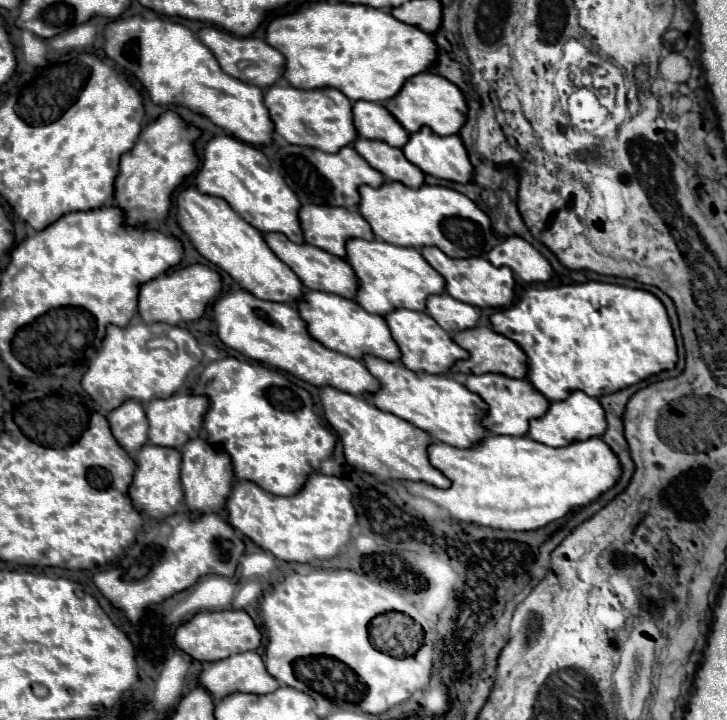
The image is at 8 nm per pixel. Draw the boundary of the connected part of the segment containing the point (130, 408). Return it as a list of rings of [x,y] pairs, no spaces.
[[[125,400],[121,406],[107,414],[115,440],[127,450],[135,452],[147,442],[149,422],[143,406],[137,400]]]

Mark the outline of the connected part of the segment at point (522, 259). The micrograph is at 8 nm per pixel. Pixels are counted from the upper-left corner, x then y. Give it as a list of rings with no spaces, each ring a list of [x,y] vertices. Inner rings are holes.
[[[519,236],[505,238],[487,258],[493,266],[511,268],[513,274],[525,282],[547,282],[553,276],[553,268],[547,258]]]

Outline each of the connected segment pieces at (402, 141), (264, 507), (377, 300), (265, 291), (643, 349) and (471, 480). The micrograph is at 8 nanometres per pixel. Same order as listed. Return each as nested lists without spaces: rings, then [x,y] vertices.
[[[359,100],[353,104],[353,120],[359,136],[371,140],[385,140],[395,148],[403,148],[409,140],[409,132],[399,120],[379,102]]]
[[[313,472],[305,486],[293,496],[275,496],[253,482],[237,482],[227,500],[229,524],[251,538],[259,548],[287,562],[311,562],[333,558],[349,540],[357,512],[351,502],[351,490],[337,476]]]
[[[359,240],[347,242],[347,262],[359,278],[357,302],[371,314],[385,316],[399,308],[423,312],[427,296],[445,292],[445,278],[429,266],[429,262],[415,248],[399,248],[383,240]]]
[[[185,188],[177,196],[177,210],[179,226],[191,238],[197,252],[211,264],[225,270],[243,290],[255,298],[281,304],[297,304],[303,298],[303,284],[295,272],[273,254],[263,234],[233,212],[225,200],[205,196],[195,188]]]
[[[605,282],[529,288],[511,306],[497,310],[491,326],[525,350],[531,368],[527,380],[551,402],[565,400],[575,390],[599,398],[677,364],[667,310],[655,294],[641,288]]]
[[[489,434],[487,438],[483,438],[479,446],[471,450],[461,450],[443,442],[435,442],[429,446],[429,460],[453,482],[451,488],[439,490],[423,482],[403,482],[411,494],[423,496],[435,502],[437,506],[449,510],[455,520],[473,522],[489,528],[509,528],[509,530],[535,530],[553,520],[559,520],[567,512],[595,502],[621,478],[618,458],[601,438],[589,438],[585,442],[573,442],[563,448],[551,448],[531,440],[529,436],[515,438],[515,436]]]

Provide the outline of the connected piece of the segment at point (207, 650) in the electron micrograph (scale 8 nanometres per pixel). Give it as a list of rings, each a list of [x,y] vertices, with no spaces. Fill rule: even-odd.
[[[245,610],[199,612],[187,624],[179,626],[175,634],[177,646],[199,662],[215,662],[237,652],[257,650],[261,644],[261,638],[263,638],[261,630]]]

